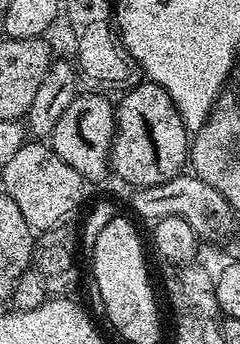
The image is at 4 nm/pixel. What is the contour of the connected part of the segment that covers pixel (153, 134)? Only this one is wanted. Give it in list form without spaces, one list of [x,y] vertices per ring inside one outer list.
[[[138,82],[130,90],[116,104],[109,167],[131,189],[156,187],[183,171],[188,160],[188,129],[172,98],[158,84]]]

